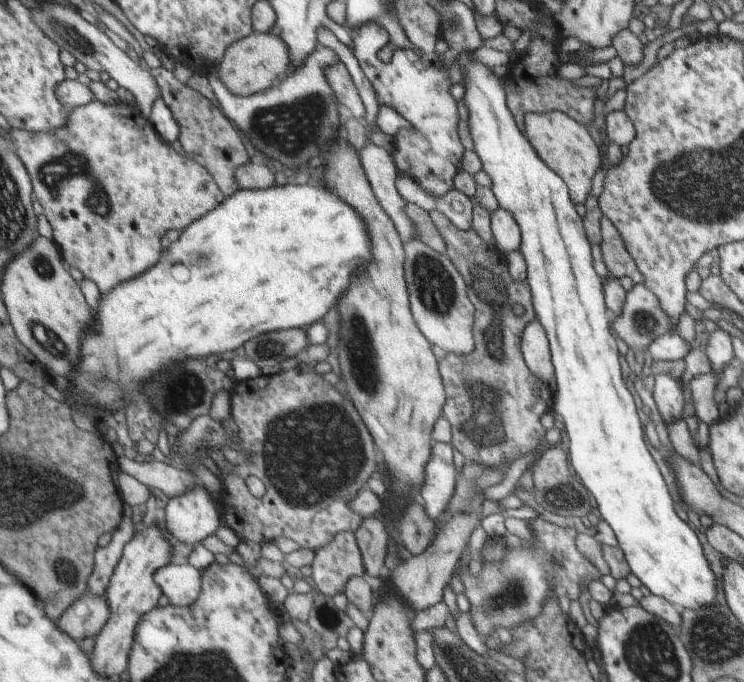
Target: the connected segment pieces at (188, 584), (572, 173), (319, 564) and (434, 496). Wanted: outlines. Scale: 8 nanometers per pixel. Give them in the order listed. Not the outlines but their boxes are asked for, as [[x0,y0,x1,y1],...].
[[155,563,202,607],[522,111,599,205],[308,531,364,597],[418,442,456,522]]

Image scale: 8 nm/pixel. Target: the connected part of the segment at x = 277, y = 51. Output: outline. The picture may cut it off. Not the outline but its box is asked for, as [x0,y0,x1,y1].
[219,32,289,97]

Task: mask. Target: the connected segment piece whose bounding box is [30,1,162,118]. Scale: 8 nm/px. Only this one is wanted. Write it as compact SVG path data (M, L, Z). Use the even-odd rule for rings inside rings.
M46 1L38 4L39 6L31 9L30 13L50 39L56 42L63 52L71 53L87 68L97 71L102 77L113 78L120 86L126 88L133 94L142 113L149 118L155 99L158 99L159 95L162 96L160 86L150 73L150 68L142 62L137 64L135 60L131 60L131 56L127 56L119 46L115 46L115 42L105 32L101 32L101 28L87 22L77 8Z

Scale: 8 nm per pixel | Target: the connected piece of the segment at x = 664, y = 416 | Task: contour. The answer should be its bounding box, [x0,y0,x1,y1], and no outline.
[652,375,683,424]

